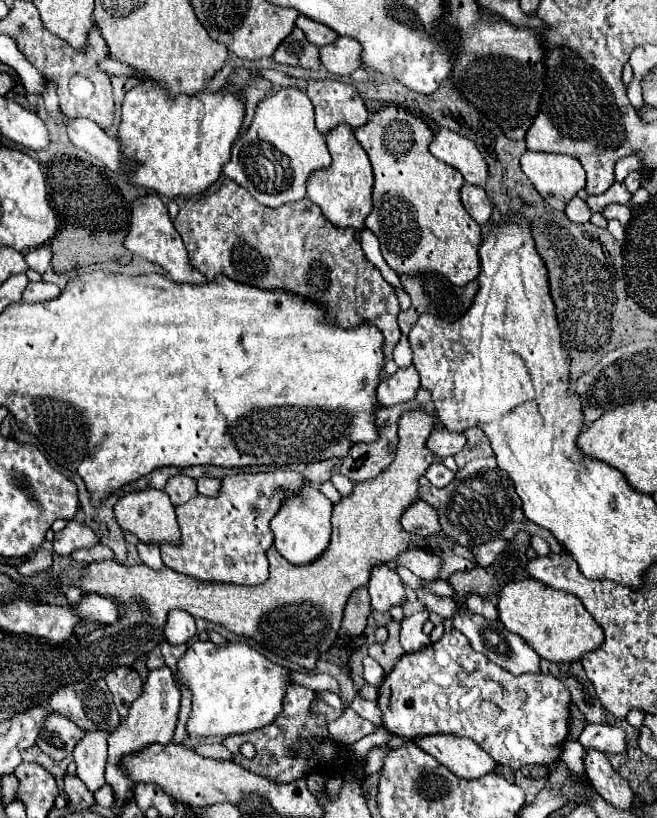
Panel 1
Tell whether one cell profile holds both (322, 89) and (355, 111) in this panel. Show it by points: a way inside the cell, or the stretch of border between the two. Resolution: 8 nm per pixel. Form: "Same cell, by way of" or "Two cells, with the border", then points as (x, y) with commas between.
Same cell, by way of (338, 106)

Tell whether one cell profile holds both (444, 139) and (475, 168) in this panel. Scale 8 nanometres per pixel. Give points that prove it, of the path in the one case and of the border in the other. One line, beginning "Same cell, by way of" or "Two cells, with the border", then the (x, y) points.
Same cell, by way of (455, 141), (472, 153)

